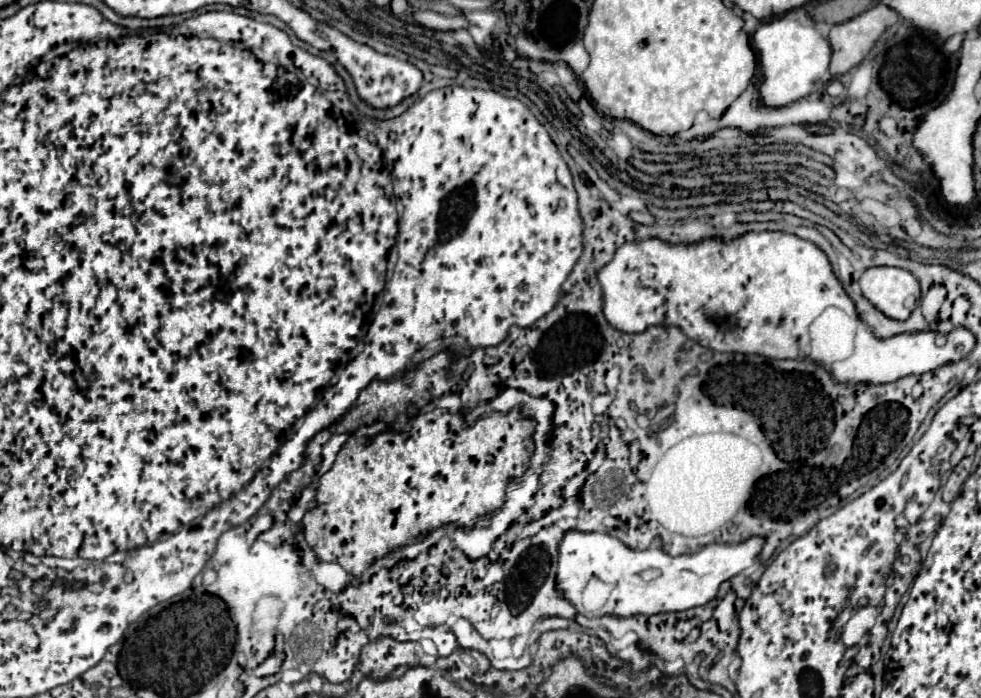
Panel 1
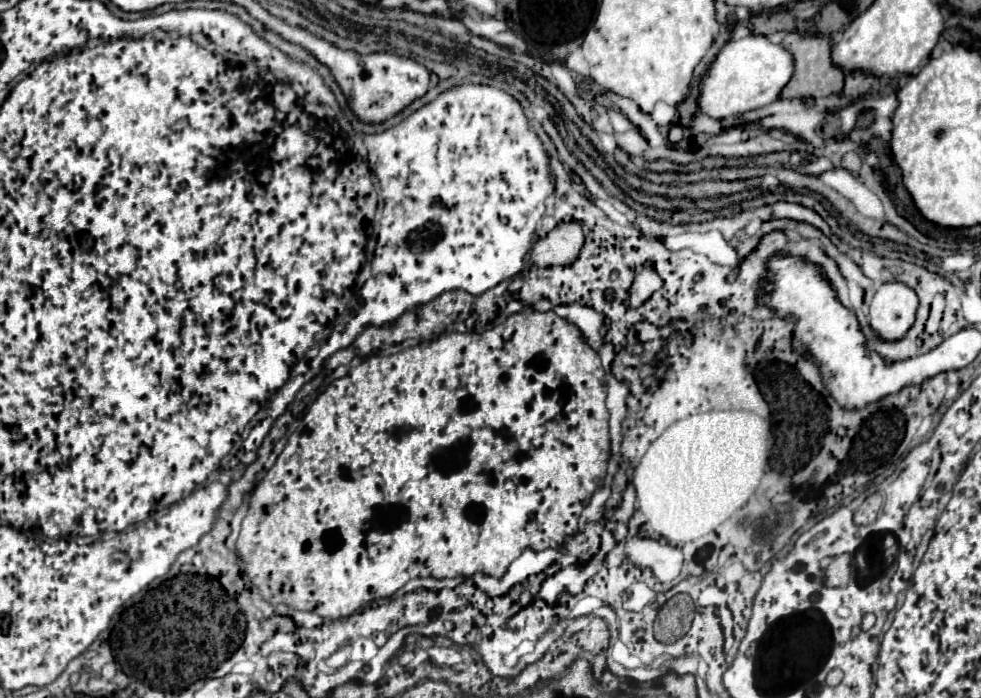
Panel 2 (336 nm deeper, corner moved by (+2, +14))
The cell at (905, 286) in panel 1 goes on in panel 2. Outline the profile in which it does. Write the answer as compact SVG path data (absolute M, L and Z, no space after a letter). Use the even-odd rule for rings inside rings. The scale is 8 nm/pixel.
M899 282L883 284L871 302L871 328L885 342L895 342L905 336L915 322L917 294Z

